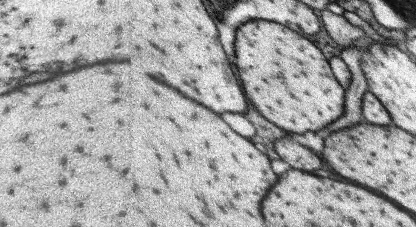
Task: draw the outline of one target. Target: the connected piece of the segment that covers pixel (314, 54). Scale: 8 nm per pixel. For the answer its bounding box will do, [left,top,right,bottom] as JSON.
[237,20,347,134]

